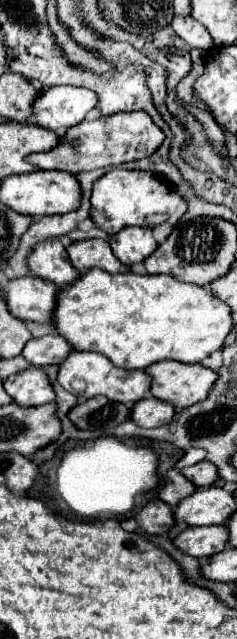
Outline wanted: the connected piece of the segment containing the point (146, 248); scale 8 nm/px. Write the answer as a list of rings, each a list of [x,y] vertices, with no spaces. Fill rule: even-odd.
[[[142,227],[122,229],[122,231],[114,233],[114,235],[110,235],[108,243],[114,249],[114,255],[126,267],[142,263],[158,247],[154,237],[152,237],[152,229],[142,229]]]

